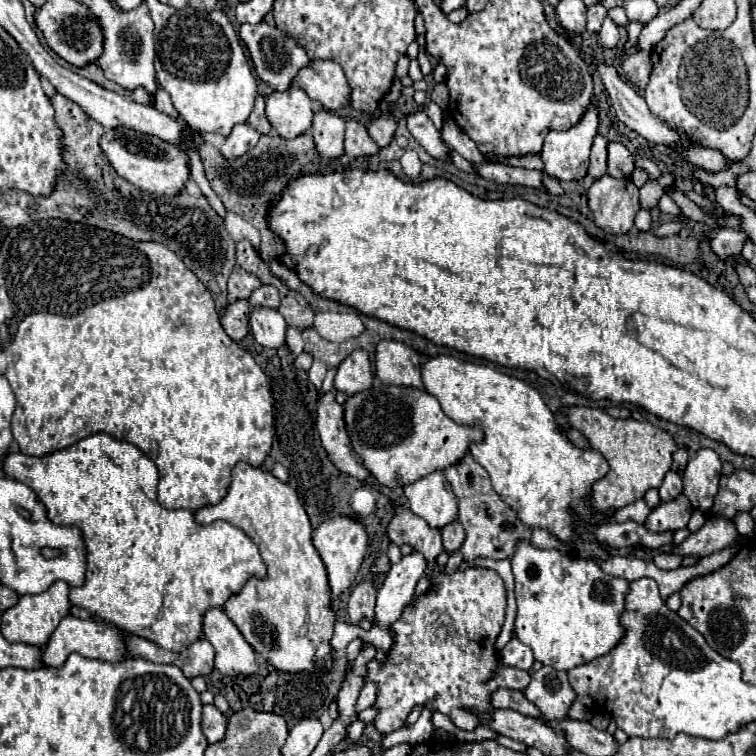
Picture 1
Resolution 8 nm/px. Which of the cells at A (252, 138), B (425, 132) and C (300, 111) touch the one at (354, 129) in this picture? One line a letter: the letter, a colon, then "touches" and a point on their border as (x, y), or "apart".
A: apart
B: apart
C: apart

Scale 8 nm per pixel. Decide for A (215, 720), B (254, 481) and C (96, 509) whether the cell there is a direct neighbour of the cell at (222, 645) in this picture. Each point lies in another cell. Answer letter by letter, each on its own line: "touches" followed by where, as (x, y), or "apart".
A: apart
B: touches (240, 632)
C: touches (203, 617)

